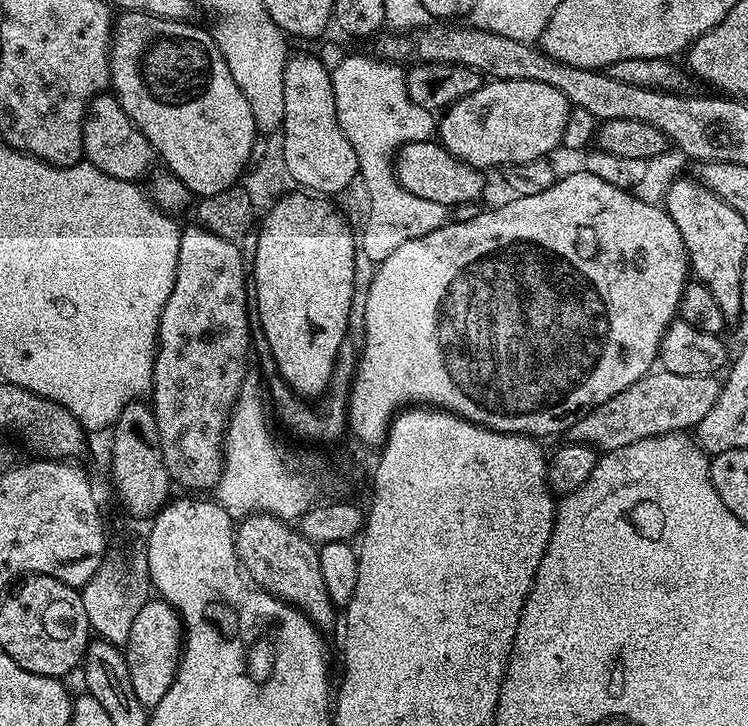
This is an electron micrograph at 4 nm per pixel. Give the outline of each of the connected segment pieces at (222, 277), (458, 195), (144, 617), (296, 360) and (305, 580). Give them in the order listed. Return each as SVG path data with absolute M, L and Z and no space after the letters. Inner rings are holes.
M196 222L191 224L181 231L174 290L170 290L170 298L166 298L166 306L160 315L150 403L158 426L162 462L166 462L166 470L173 485L209 491L216 486L224 469L224 434L228 430L228 417L249 375L250 288L244 285L246 256L244 260L240 253L241 245L217 236Z
M435 139L422 142L410 142L396 153L396 177L398 182L410 194L426 198L426 202L435 204L468 204L484 192L485 173L481 169L462 162L454 154L444 149L444 145Z
M152 598L138 610L137 617L130 628L124 661L130 670L130 683L134 686L134 694L138 702L151 710L170 690L176 677L176 669L180 666L182 651L182 621L180 613L175 611L166 601Z
M304 190L289 191L280 197L275 205L268 212L263 213L259 221L260 233L256 236L256 257L250 260L250 276L256 279L254 284L254 302L258 306L258 318L260 319L260 332L268 343L268 352L280 371L280 376L300 396L316 396L327 393L329 384L332 383L332 371L338 358L338 350L342 346L342 338L346 334L346 326L352 315L354 301L352 295L356 292L356 256L358 260L358 236L352 225L349 224L343 211L331 199L319 194L309 194Z
M256 512L253 516L243 517L235 525L234 535L240 567L255 587L294 604L321 630L327 630L335 620L337 623L338 608L328 593L320 565L320 548L315 543L307 540L289 521L269 512Z

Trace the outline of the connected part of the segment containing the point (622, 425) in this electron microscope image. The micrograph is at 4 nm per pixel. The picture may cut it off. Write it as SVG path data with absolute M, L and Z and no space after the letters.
M653 370L638 382L626 386L626 390L614 394L610 402L602 402L602 406L580 416L566 436L569 441L589 444L591 448L605 453L646 438L692 430L698 422L702 422L702 418L706 418L706 414L710 414L710 408L718 402L721 387L721 381L716 376L687 376Z

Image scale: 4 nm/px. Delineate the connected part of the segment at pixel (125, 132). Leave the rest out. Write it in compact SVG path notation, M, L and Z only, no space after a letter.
M101 94L97 96L90 105L90 114L84 117L84 160L98 170L102 170L102 174L110 174L110 178L122 178L133 182L143 181L143 176L147 177L153 171L154 153L150 142L138 130L138 126L134 126L134 122L126 114L126 110L122 110L115 95Z

